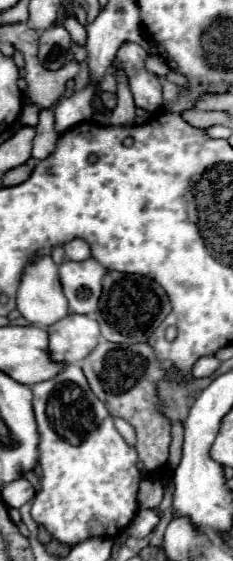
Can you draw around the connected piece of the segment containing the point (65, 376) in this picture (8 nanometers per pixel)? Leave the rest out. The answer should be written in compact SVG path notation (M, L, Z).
M78 365L64 367L56 377L36 383L34 393L34 415L40 431L40 491L34 497L32 517L38 525L44 525L48 533L68 545L76 545L90 537L114 537L120 535L138 511L138 485L142 471L138 467L138 453L126 445L114 427L112 415L106 405L96 399L90 391L88 381Z

